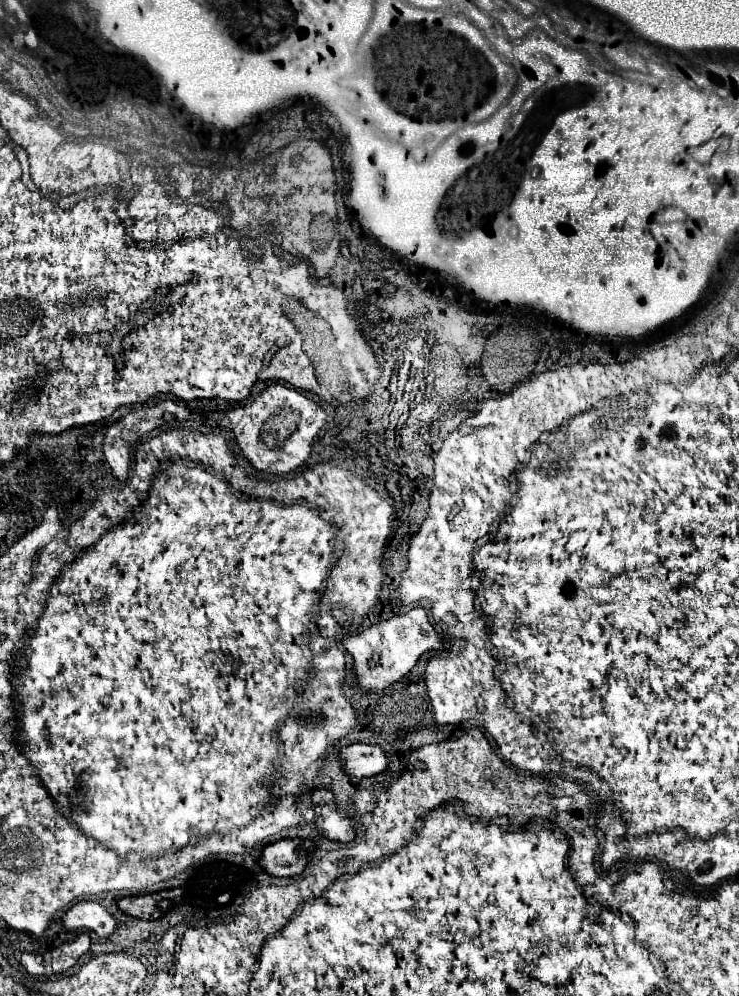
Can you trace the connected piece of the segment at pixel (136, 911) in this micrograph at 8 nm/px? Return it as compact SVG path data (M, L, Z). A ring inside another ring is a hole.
M151 893L151 895L133 895L133 897L121 897L117 901L119 911L137 917L137 919L157 919L161 915L161 909L157 907L157 903L161 901L159 893Z

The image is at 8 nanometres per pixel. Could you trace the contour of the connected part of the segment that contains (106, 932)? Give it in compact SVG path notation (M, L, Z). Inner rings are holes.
M83 901L73 905L63 915L61 921L65 931L89 929L89 931L95 931L99 937L109 937L117 929L117 921L107 913L107 909L93 901Z

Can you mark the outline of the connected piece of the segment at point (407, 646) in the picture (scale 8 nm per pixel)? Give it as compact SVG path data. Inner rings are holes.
M415 607L401 617L381 621L357 635L343 637L343 647L353 657L353 671L361 689L381 691L395 685L405 673L409 673L423 653L441 651L443 643L439 641L433 625L427 621L427 613L421 607Z

